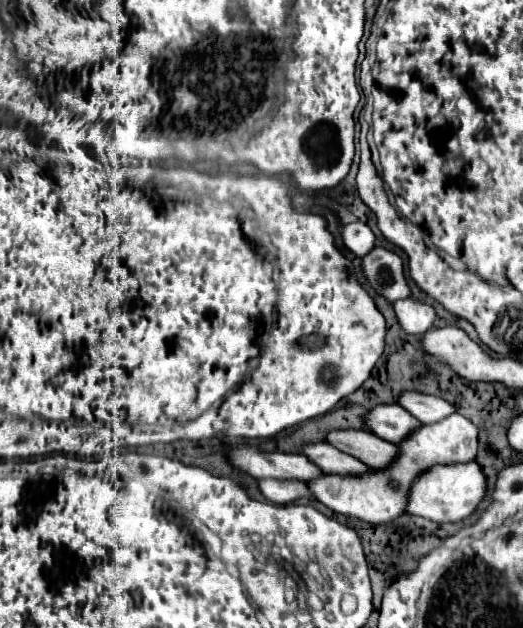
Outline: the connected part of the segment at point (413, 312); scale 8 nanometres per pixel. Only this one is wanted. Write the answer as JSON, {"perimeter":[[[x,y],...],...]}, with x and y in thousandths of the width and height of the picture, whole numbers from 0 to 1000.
{"perimeter":[[[774,475],[774,478],[759,478],[751,484],[755,500],[763,506],[763,516],[774,529],[782,532],[809,532],[816,522],[828,519],[832,510],[832,490],[801,481],[793,475]]]}

